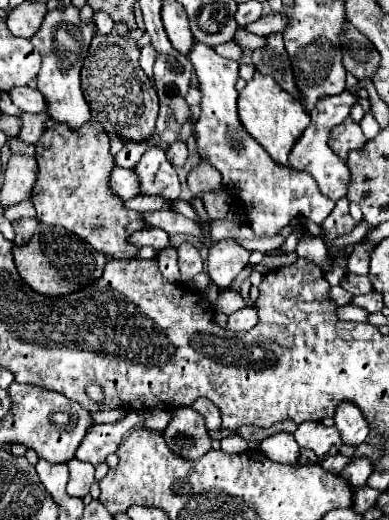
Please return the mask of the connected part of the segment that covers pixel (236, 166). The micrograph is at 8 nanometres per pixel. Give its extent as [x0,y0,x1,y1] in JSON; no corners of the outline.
[189,43,335,237]

